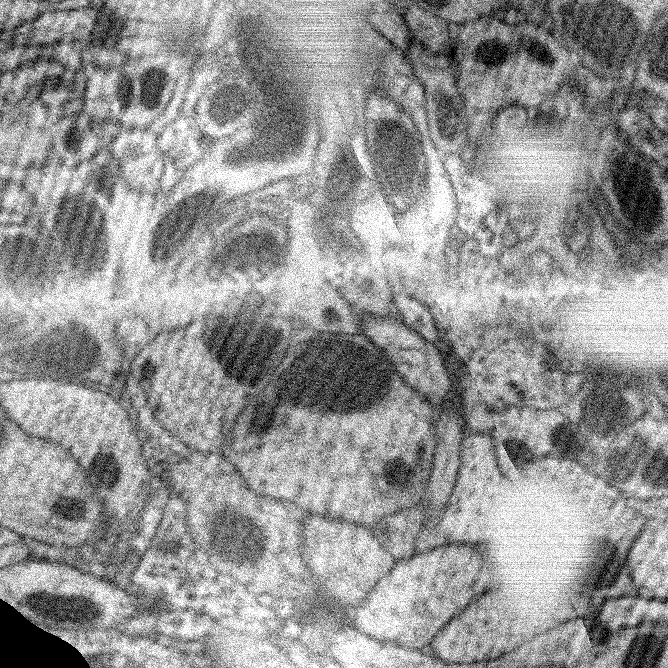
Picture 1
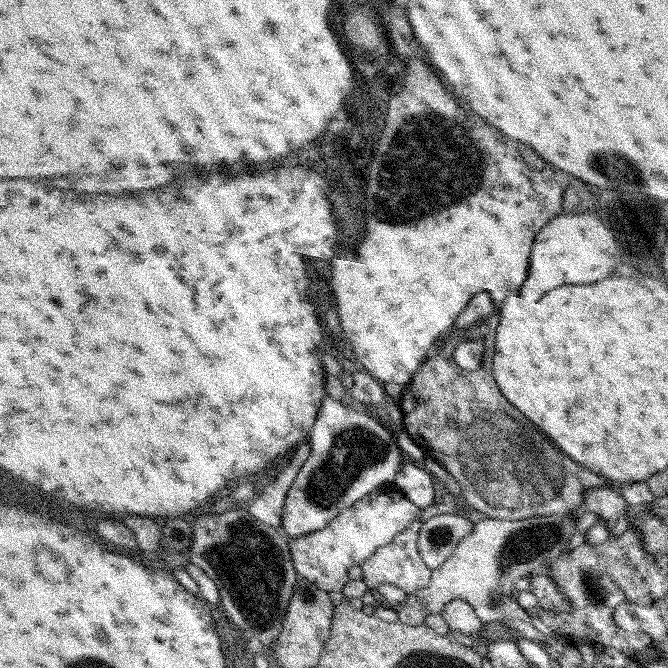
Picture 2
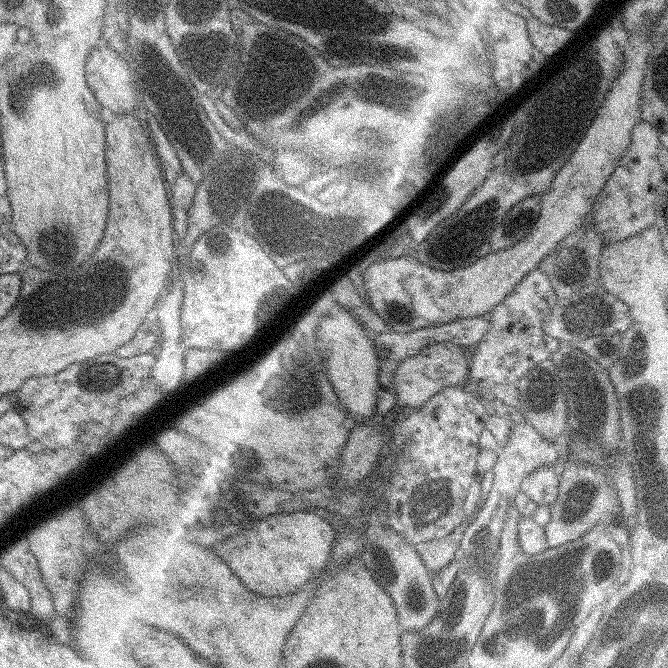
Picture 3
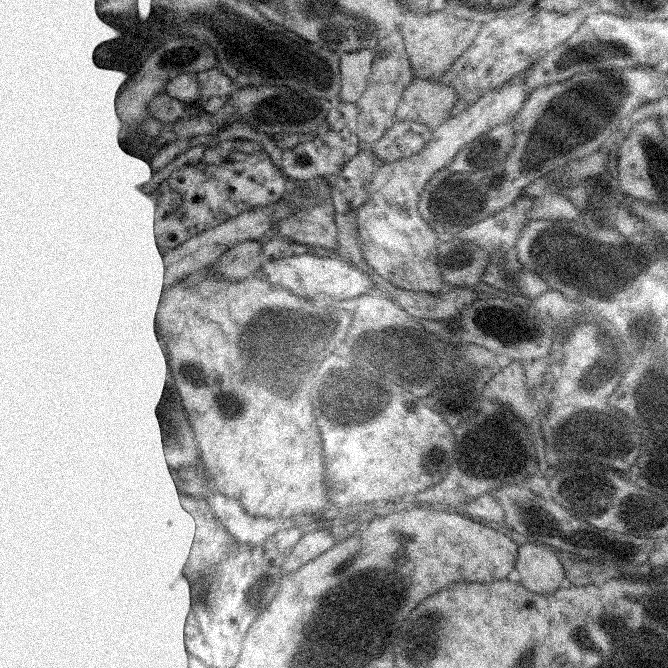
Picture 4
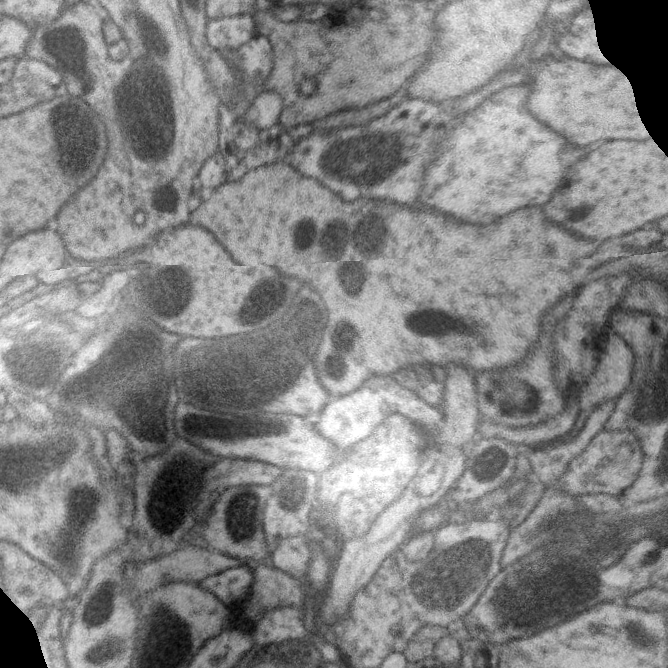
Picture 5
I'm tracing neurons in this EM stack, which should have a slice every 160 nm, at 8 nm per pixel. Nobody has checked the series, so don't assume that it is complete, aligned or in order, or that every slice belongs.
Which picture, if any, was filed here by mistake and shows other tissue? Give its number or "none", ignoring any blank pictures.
2

